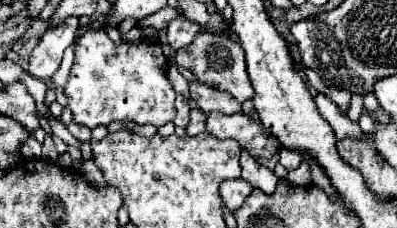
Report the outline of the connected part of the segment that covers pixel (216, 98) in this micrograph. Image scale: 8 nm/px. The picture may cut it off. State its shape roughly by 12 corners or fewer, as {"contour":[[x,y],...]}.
{"contour":[[191,83],[191,99],[209,115],[241,113],[227,91]]}

